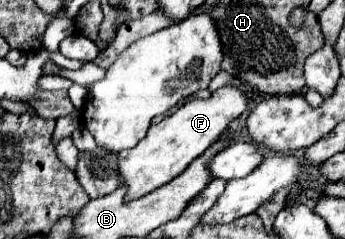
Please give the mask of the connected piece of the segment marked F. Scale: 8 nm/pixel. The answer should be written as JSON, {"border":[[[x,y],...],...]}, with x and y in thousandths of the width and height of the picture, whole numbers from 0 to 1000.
{"border":[[[675,360],[635,368],[600,418],[554,418],[530,435],[513,469],[478,485],[461,519],[443,519],[426,569],[380,628],[339,644],[345,745],[368,778],[362,845],[409,828],[461,778],[496,762],[519,736],[571,653],[583,653],[612,603],[629,594],[641,552],[716,452],[722,402]]]}

